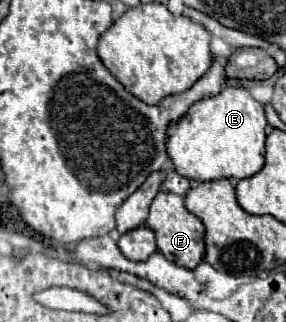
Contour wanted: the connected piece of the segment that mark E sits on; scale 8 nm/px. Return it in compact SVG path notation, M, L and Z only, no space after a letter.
M227 86L219 94L193 102L193 106L167 128L167 154L183 178L207 182L217 178L251 178L265 164L267 120L263 104L245 88Z

